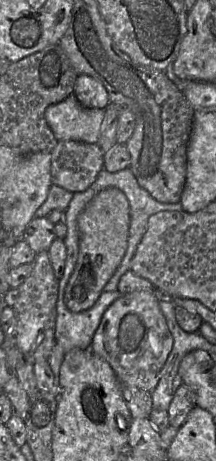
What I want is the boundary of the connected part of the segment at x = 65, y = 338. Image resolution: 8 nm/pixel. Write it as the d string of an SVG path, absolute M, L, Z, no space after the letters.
M103 291L96 303L83 312L71 312L65 305L64 296L58 296L55 323L55 345L48 356L54 375L54 387L50 393L59 400L60 366L67 352L74 348L91 349L93 336L108 307L124 294L118 291Z

